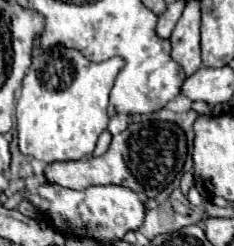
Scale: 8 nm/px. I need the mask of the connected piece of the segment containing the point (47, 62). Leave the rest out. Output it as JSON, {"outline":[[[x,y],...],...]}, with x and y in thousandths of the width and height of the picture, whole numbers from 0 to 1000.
{"outline":[[[299,195],[162,211],[103,317],[103,350],[68,423],[77,585],[85,585],[94,626],[137,634],[171,659],[282,659],[282,650],[342,650],[342,642],[385,634],[410,593],[419,553],[453,528],[462,382],[487,350],[487,325],[521,260],[530,260],[521,236],[470,236],[453,252],[385,252],[333,203],[299,203]]]}

